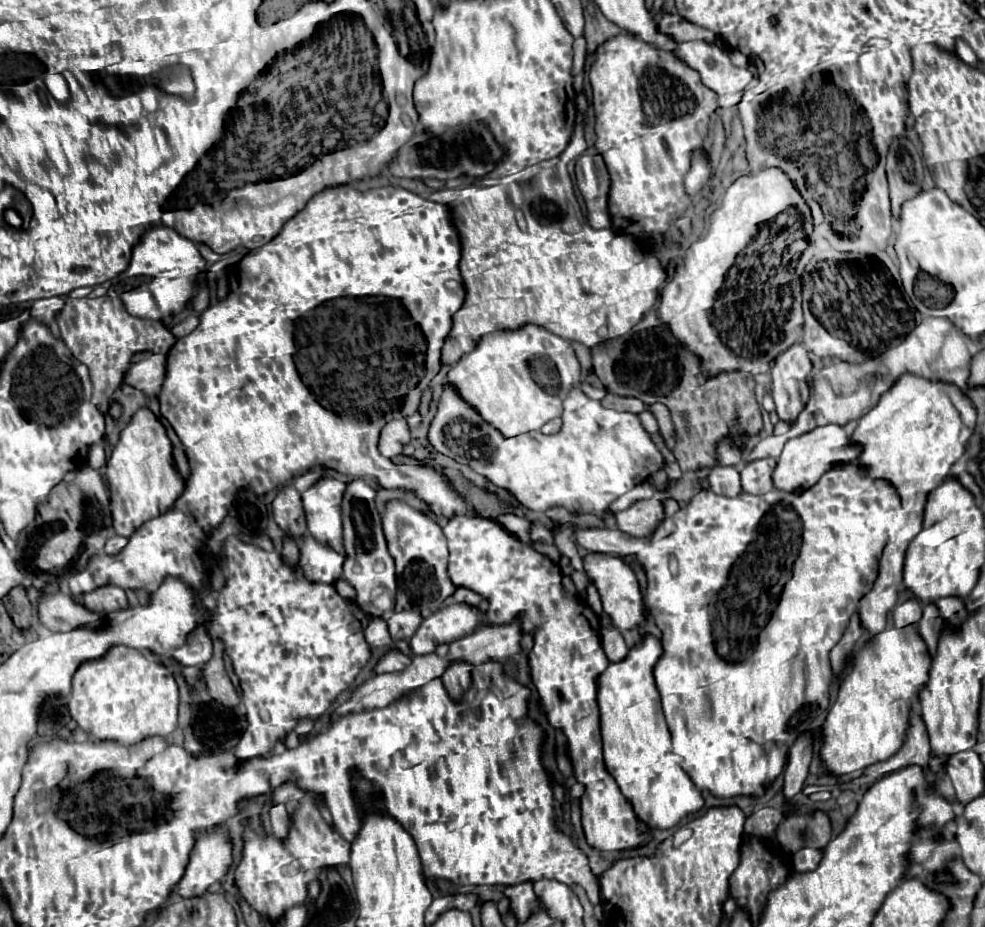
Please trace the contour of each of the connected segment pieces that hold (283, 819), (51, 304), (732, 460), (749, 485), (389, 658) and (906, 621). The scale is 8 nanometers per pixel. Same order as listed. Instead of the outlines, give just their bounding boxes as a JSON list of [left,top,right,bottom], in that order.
[[269,804,289,838],[31,296,63,324],[717,438,741,466],[741,458,777,494],[375,648,411,674],[893,598,923,628]]

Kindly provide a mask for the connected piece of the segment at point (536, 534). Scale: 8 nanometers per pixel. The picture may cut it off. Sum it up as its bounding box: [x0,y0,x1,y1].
[531,524,553,544]

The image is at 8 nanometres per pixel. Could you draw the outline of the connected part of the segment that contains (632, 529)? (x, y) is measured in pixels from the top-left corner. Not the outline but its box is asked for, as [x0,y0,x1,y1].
[615,498,665,538]

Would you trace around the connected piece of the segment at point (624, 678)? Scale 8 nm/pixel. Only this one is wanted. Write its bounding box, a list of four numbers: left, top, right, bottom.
[597,634,703,828]

